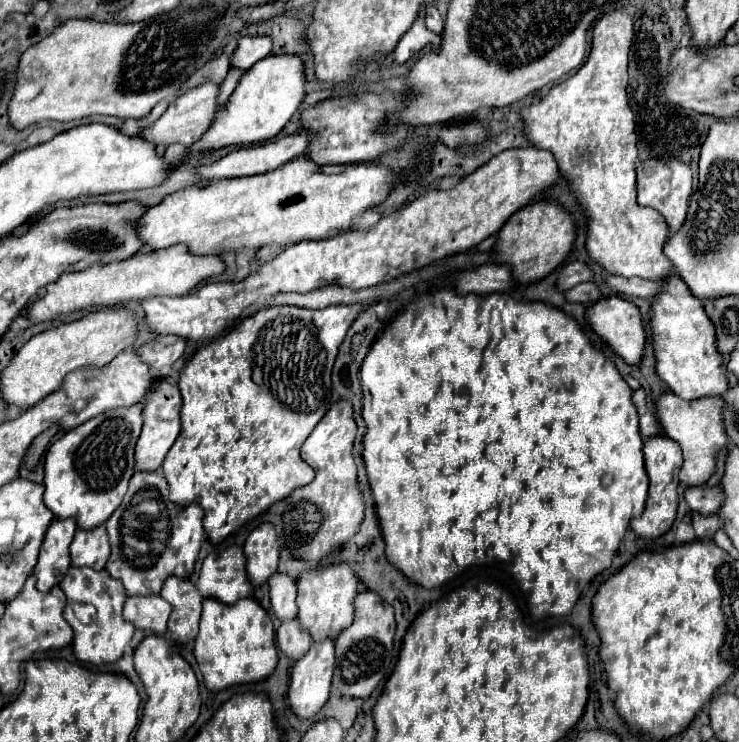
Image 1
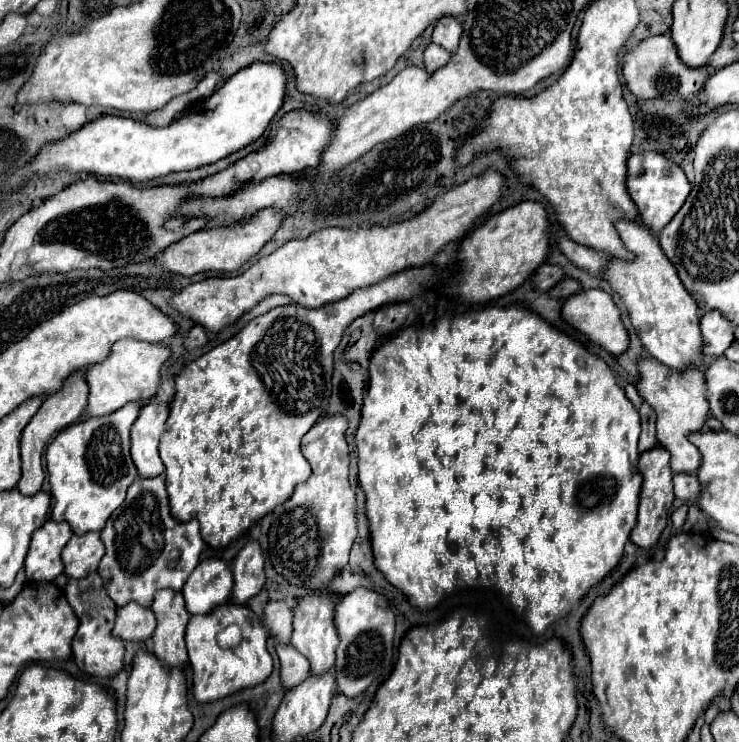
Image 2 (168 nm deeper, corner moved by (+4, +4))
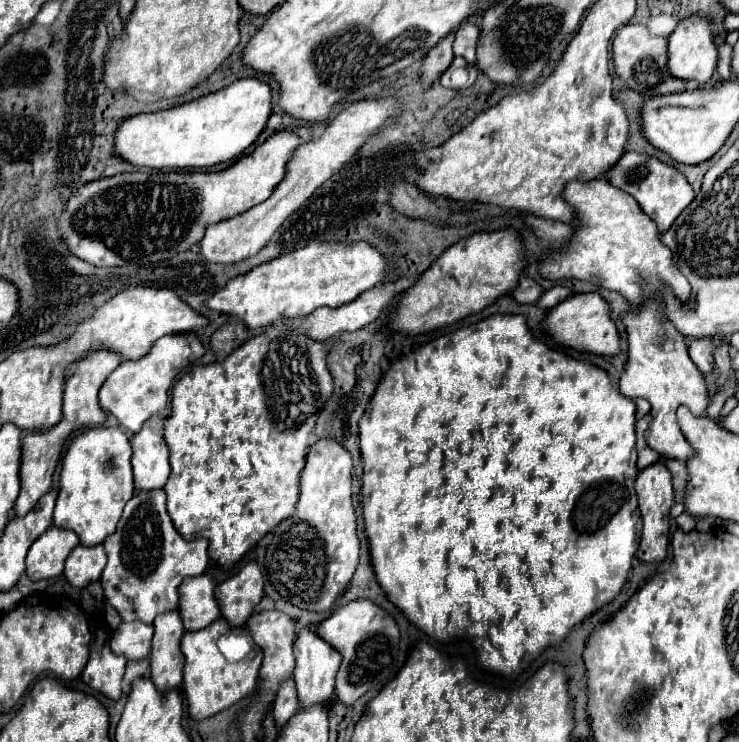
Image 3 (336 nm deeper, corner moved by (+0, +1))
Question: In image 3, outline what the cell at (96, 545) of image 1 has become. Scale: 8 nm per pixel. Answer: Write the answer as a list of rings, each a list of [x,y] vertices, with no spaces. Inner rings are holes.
[[[77,545],[65,561],[63,577],[73,587],[83,589],[101,577],[105,563],[107,563],[107,555],[103,551],[103,545],[95,545],[95,547]]]

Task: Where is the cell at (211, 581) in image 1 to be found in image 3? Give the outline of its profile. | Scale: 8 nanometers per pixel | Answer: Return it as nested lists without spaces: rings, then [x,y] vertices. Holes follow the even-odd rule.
[[[199,575],[199,577],[191,577],[187,581],[183,581],[183,585],[179,585],[179,615],[183,617],[183,627],[185,631],[199,631],[207,625],[211,625],[211,621],[219,619],[219,605],[215,601],[215,581],[209,575]]]

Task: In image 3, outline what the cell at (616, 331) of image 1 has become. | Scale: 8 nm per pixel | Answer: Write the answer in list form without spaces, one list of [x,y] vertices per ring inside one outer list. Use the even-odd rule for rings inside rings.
[[[573,293],[559,305],[555,305],[543,319],[543,329],[561,345],[577,349],[581,353],[613,357],[619,353],[619,333],[609,317],[609,305],[599,293]]]

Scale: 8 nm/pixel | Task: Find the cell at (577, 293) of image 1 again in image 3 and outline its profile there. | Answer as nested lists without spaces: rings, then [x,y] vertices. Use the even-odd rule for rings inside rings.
[[[557,285],[557,287],[549,289],[549,291],[545,291],[545,293],[539,297],[537,305],[539,305],[539,307],[543,307],[543,309],[551,309],[553,305],[561,303],[561,301],[563,301],[563,299],[567,299],[569,295],[571,295],[571,289],[563,287],[563,285]]]

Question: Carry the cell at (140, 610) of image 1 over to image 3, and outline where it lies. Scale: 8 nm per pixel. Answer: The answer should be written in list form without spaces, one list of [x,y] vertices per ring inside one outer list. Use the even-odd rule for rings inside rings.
[[[131,621],[131,623],[119,625],[109,645],[115,655],[123,655],[129,661],[141,661],[149,657],[151,639],[153,639],[153,625]]]

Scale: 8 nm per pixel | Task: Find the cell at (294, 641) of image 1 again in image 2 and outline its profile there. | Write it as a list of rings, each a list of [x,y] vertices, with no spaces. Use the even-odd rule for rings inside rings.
[[[279,642],[275,650],[281,660],[283,686],[291,688],[295,686],[295,682],[303,682],[303,678],[307,678],[307,674],[311,672],[307,658],[303,658],[303,654],[299,654],[299,650],[295,650],[295,646],[289,646],[289,644]]]

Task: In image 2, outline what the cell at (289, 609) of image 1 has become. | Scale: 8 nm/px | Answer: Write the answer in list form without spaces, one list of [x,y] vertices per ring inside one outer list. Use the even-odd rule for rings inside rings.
[[[269,600],[265,606],[265,626],[277,642],[289,642],[293,630],[293,610],[285,600]]]

